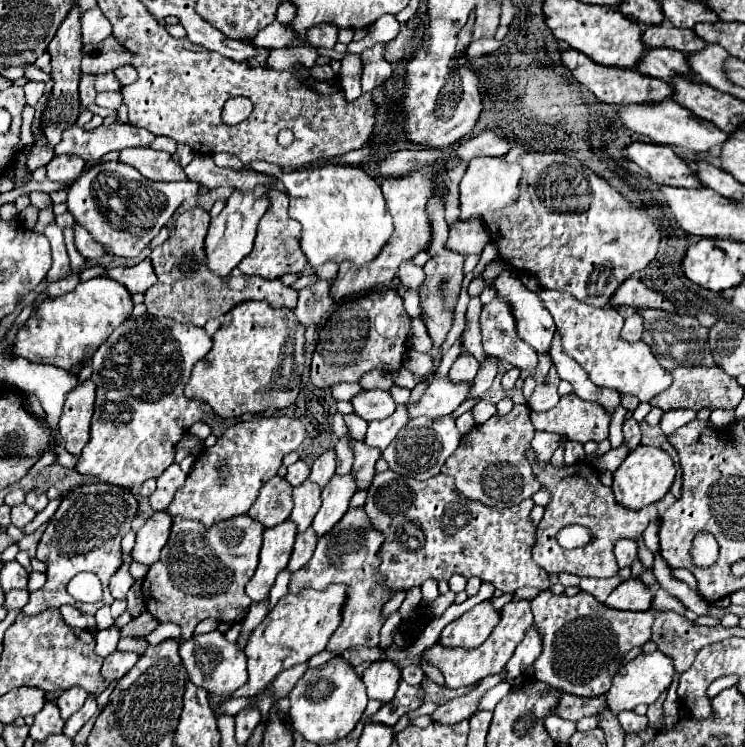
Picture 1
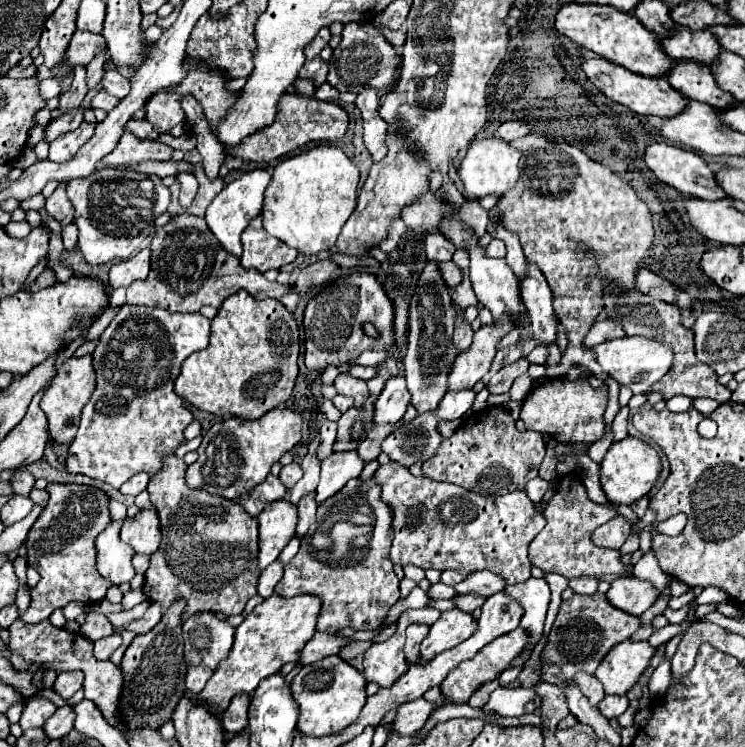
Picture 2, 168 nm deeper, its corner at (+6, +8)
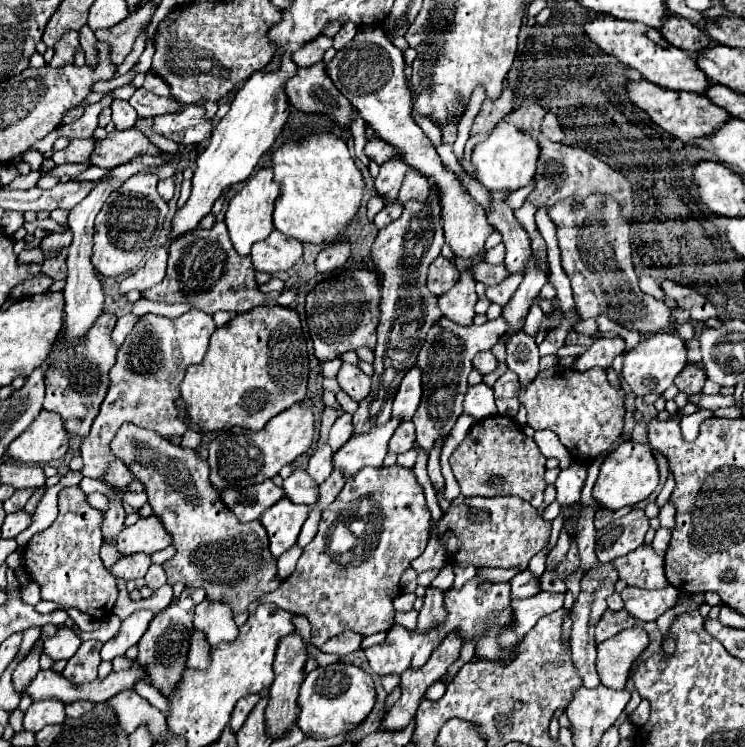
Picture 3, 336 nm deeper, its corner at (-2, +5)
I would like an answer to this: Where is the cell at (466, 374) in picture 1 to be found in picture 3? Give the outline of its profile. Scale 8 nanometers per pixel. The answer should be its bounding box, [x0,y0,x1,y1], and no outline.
[438,256,482,326]

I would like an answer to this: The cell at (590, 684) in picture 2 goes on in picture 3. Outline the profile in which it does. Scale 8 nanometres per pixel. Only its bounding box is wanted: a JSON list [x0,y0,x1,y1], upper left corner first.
[570,562,618,688]

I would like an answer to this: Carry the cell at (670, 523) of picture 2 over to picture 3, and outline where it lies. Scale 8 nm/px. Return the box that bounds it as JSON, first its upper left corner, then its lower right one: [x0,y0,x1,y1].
[658,501,675,530]

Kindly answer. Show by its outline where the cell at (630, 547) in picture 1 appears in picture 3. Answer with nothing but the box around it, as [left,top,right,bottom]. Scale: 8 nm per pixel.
[596,508,650,562]

